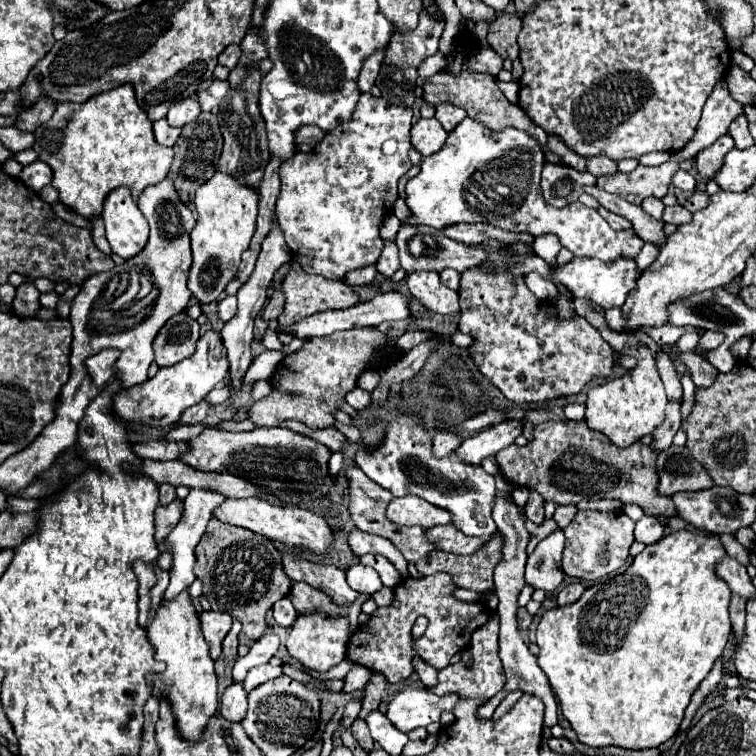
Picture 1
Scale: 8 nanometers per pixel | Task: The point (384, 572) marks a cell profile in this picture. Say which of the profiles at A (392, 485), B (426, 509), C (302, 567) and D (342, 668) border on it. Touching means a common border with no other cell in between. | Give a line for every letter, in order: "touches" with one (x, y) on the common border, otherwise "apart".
A: apart
B: apart
C: apart
D: apart

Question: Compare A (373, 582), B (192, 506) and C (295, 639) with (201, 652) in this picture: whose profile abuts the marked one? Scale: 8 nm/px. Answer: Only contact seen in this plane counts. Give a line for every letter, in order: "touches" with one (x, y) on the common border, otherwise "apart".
A: apart
B: touches (176, 595)
C: apart

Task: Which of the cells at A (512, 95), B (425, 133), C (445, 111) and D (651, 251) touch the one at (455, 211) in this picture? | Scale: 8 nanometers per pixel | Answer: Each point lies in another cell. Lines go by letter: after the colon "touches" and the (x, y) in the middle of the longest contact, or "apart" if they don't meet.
A: apart
B: touches (439, 150)
C: touches (457, 124)
D: touches (639, 250)

